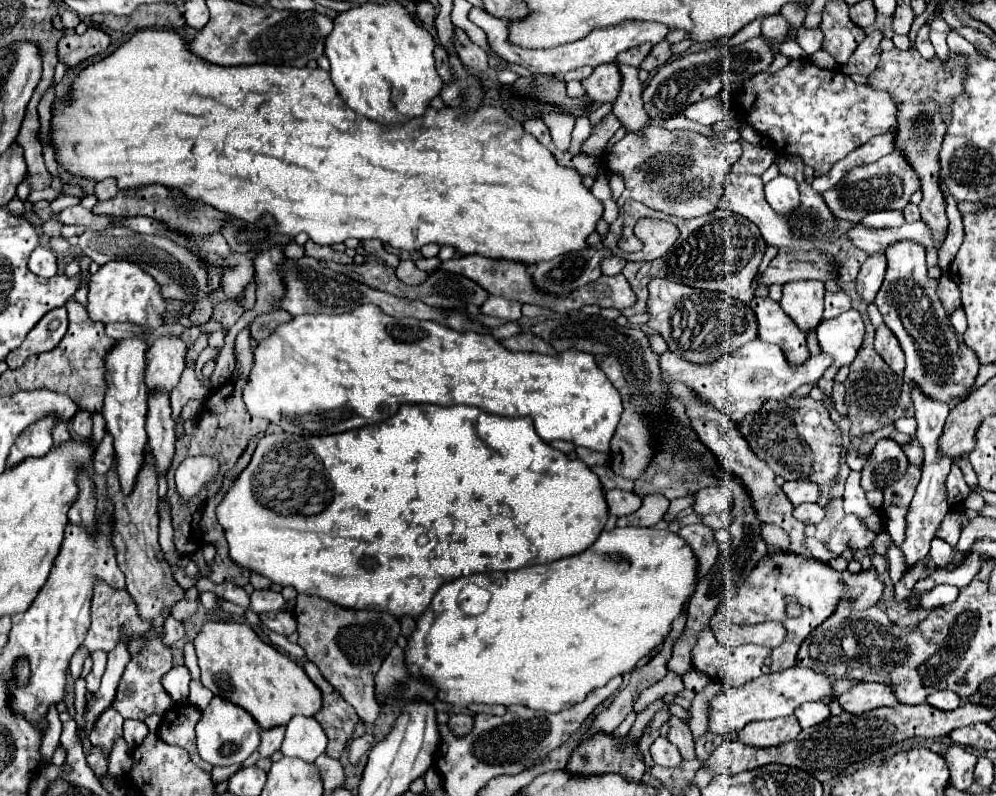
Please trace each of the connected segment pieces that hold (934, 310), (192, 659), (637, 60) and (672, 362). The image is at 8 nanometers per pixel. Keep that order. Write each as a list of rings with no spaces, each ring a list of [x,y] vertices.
[[[895,241],[885,249],[885,255],[889,261],[887,275],[873,303],[881,311],[885,325],[901,343],[907,361],[905,377],[913,377],[913,381],[917,381],[929,397],[937,397],[937,401],[949,403],[951,397],[965,399],[977,377],[979,361],[973,357],[971,349],[961,345],[961,339],[935,293],[937,281],[927,279],[925,247],[917,241]]]
[[[188,642],[184,648],[185,666],[189,669],[192,680],[199,678],[200,669],[197,663],[193,642]]]
[[[641,43],[641,45],[637,45],[635,49],[629,49],[629,51],[625,51],[625,53],[621,53],[619,55],[619,61],[625,61],[627,65],[633,65],[633,67],[639,67],[641,65],[641,61],[647,57],[647,53],[651,51],[651,43]]]
[[[749,341],[741,349],[733,353],[721,355],[713,363],[691,363],[683,359],[681,355],[667,351],[659,357],[661,367],[661,383],[669,387],[671,383],[679,381],[685,387],[689,387],[695,397],[701,401],[713,405],[717,411],[727,415],[735,425],[739,425],[747,413],[755,413],[763,407],[767,401],[783,401],[787,399],[797,387],[805,383],[817,383],[817,379],[831,367],[833,361],[829,361],[829,355],[821,353],[819,357],[811,357],[801,369],[791,369],[791,365],[785,361],[785,355],[777,345],[769,345],[763,341]]]

